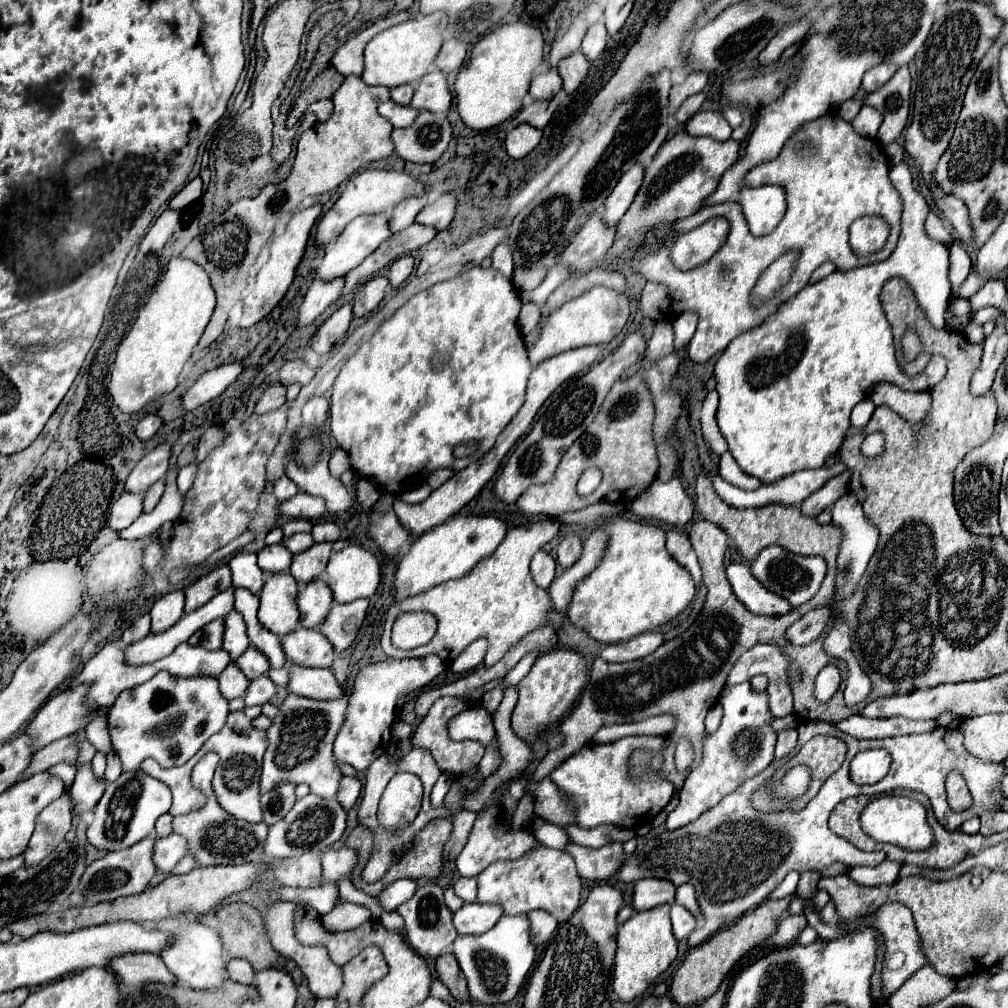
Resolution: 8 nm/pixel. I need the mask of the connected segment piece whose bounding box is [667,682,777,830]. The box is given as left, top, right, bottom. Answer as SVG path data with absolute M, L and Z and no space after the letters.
M749 682L725 686L719 696L719 704L723 707L723 722L713 734L705 734L703 738L703 760L697 768L693 768L681 788L677 808L667 816L667 828L681 828L693 820L697 820L703 812L711 810L721 802L723 796L731 794L741 782L753 778L763 772L765 766L773 760L773 748L777 734L771 730L771 714L767 708L767 694L751 692Z

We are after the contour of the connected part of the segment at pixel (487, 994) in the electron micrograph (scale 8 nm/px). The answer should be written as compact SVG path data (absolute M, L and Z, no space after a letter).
M503 916L489 932L481 936L457 936L453 954L467 978L471 1000L477 1004L497 1006L513 1000L535 960L535 946L527 934L527 916Z

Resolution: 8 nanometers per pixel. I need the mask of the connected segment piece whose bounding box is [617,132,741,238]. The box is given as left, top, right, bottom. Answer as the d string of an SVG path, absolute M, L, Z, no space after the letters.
M685 132L675 134L661 146L657 156L647 164L643 186L639 188L625 216L619 220L617 238L633 236L643 226L651 226L651 232L655 228L661 228L661 224L673 226L677 220L695 214L701 206L701 200L717 188L717 182L721 180L723 172L737 162L739 150L741 144L733 138L717 142L709 136L693 138Z

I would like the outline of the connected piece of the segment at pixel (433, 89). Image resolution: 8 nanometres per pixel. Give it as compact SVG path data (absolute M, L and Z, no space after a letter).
M431 70L429 74L425 74L413 94L411 106L417 110L427 110L427 112L447 112L451 106L451 92L447 86L447 80L443 76L443 72L439 70Z

